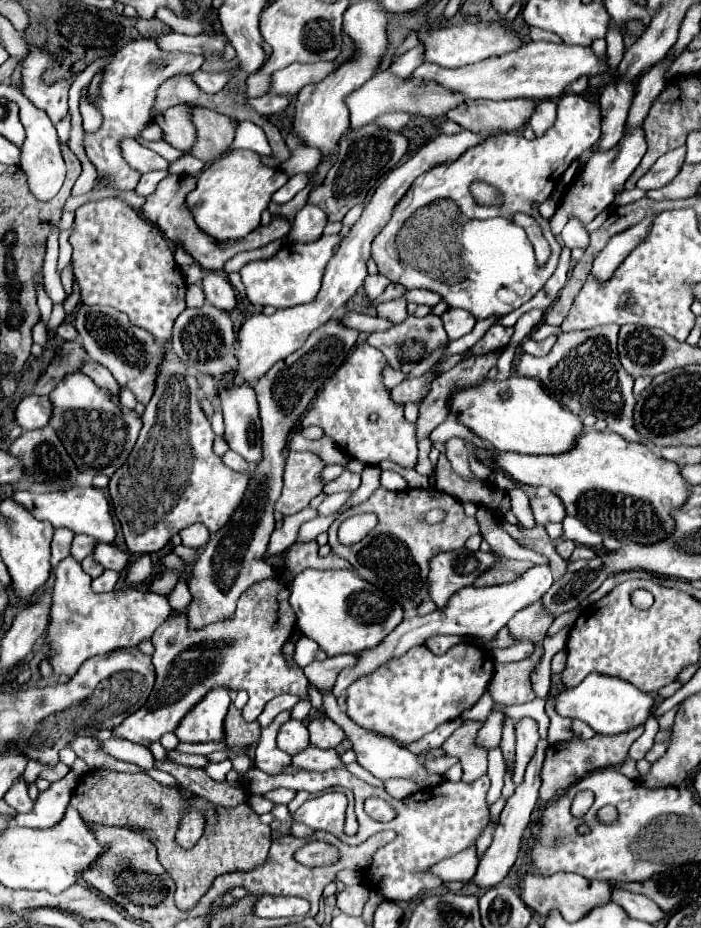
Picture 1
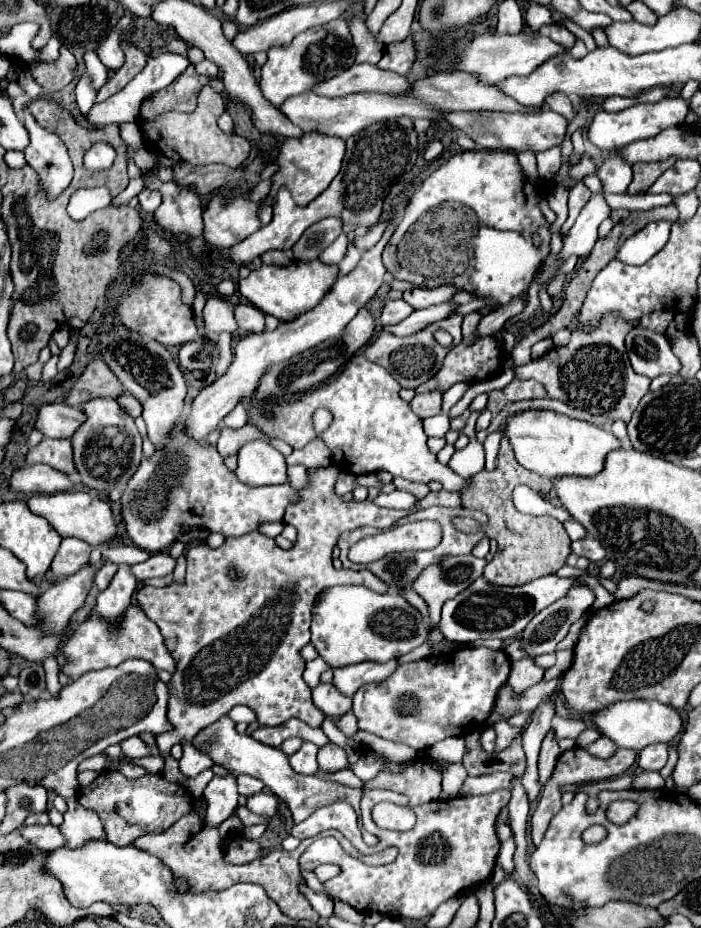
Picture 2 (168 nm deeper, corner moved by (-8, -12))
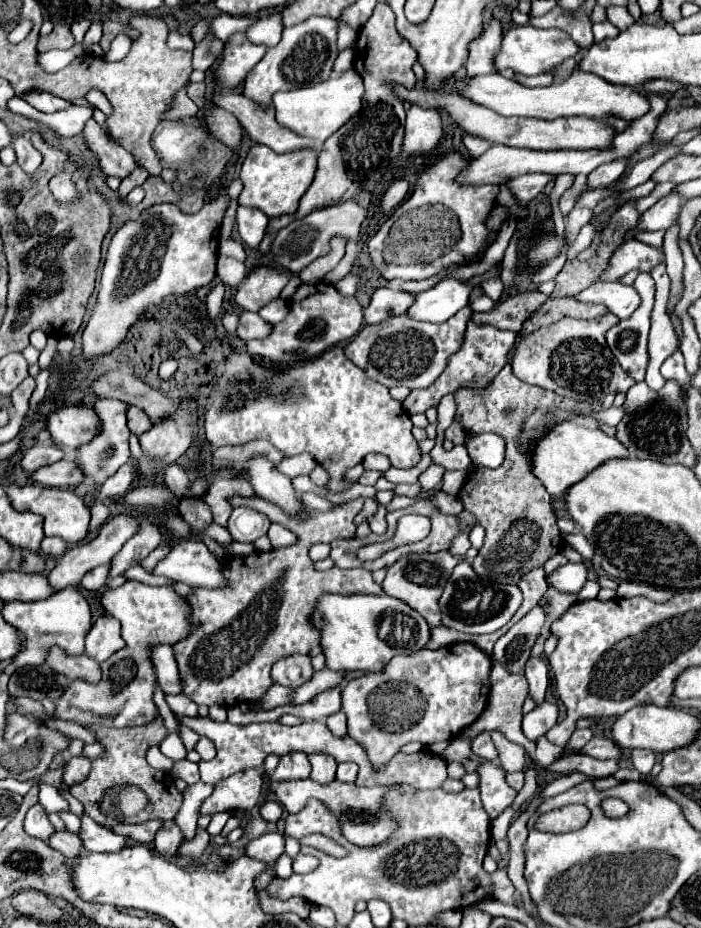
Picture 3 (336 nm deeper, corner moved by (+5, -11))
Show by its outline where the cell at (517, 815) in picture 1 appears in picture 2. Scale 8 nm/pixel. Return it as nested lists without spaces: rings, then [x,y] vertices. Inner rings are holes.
[[[549,732],[547,738],[545,738],[543,744],[541,744],[539,764],[537,764],[537,768],[539,768],[539,784],[541,784],[541,786],[545,786],[547,780],[551,778],[553,768],[555,768],[555,762],[557,762],[559,756],[561,756],[561,748],[557,746],[557,740],[555,740],[553,732]]]

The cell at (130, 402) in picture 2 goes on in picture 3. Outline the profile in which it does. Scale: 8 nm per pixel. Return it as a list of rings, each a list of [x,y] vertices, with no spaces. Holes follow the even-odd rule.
[[[130,407],[130,411],[128,411],[128,427],[130,427],[130,431],[134,433],[134,435],[142,435],[142,433],[146,433],[146,431],[150,431],[150,427],[152,427],[154,423],[150,421],[150,417],[140,409],[140,407]]]

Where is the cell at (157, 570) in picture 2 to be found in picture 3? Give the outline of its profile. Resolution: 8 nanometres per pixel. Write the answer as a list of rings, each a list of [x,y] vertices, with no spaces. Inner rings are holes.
[[[198,539],[176,543],[172,553],[158,563],[154,575],[164,575],[172,581],[204,589],[220,589],[228,585],[218,559]]]

